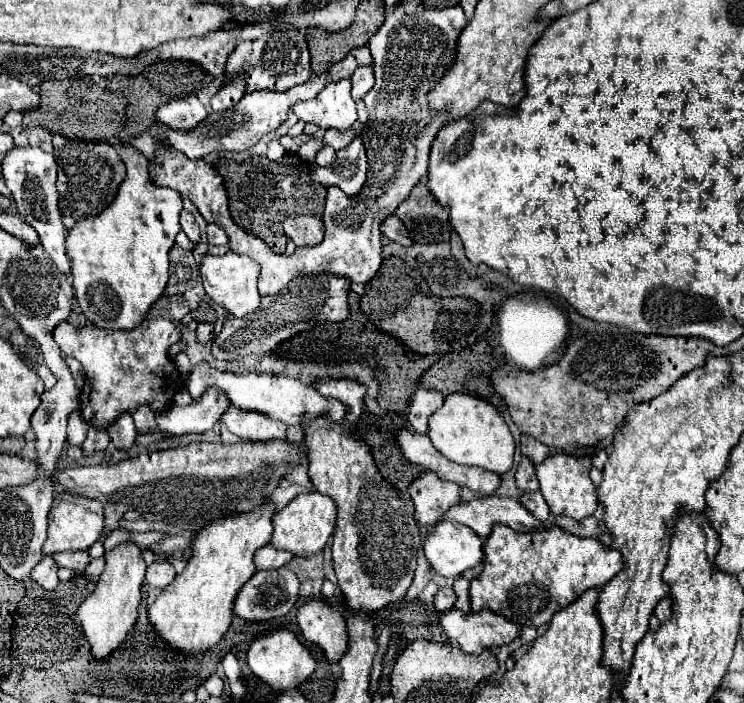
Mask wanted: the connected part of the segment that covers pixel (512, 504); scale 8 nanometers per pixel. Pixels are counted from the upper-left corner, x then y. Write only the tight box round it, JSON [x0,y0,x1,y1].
[445,495,545,541]

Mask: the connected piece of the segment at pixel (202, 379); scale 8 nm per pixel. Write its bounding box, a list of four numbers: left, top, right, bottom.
[187,363,345,427]

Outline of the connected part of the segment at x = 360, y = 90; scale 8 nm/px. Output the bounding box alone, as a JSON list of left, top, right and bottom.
[351,67,375,101]

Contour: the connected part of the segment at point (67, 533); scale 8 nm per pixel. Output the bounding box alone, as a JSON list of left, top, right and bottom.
[43,493,103,555]

